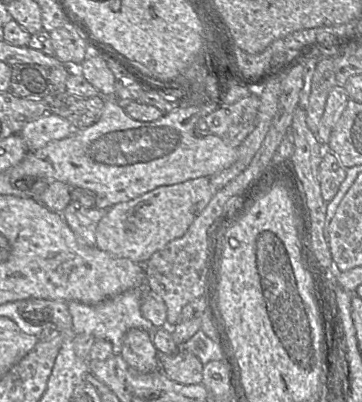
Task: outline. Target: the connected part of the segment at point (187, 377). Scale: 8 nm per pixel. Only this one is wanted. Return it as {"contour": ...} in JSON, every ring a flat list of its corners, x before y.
{"contour":[[180,350,175,355,158,352,158,362,165,375,177,383,184,385,202,383,204,365,188,350]]}

